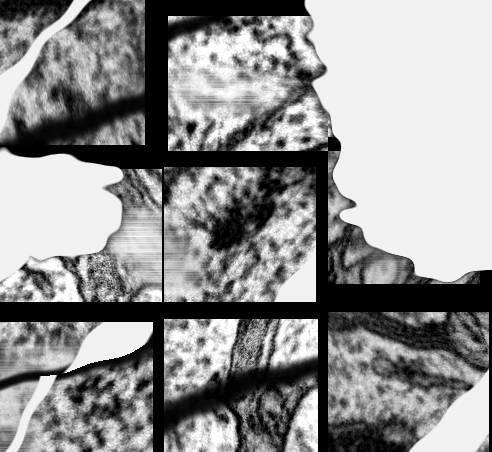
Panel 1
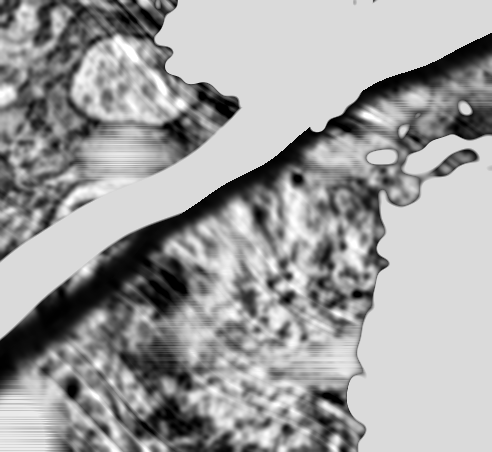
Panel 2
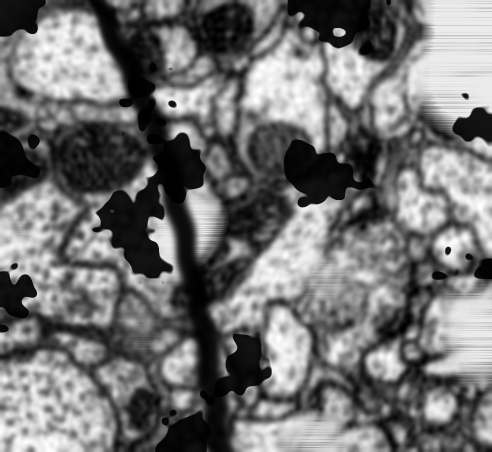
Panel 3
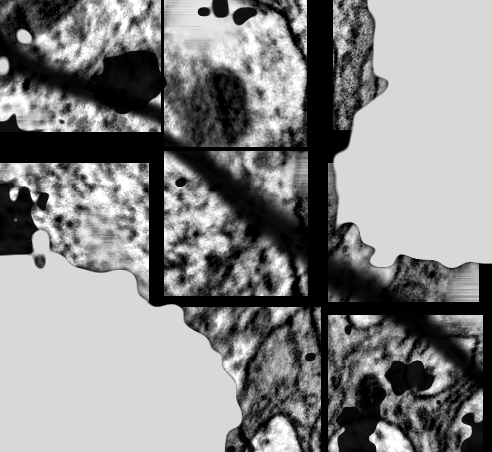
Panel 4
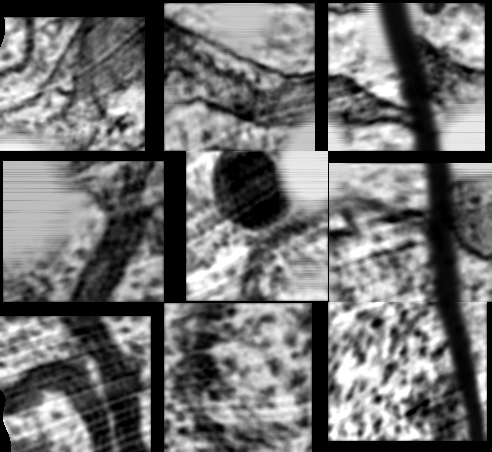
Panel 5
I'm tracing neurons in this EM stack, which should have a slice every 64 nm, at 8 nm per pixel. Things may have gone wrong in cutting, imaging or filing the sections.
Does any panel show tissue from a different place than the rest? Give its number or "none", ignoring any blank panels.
3

